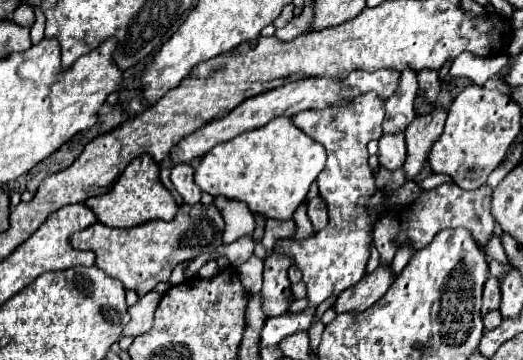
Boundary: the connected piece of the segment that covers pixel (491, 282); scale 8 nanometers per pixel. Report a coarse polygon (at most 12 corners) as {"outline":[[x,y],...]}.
{"outline":[[488,277],[482,297],[482,315],[498,309],[500,283]]}

